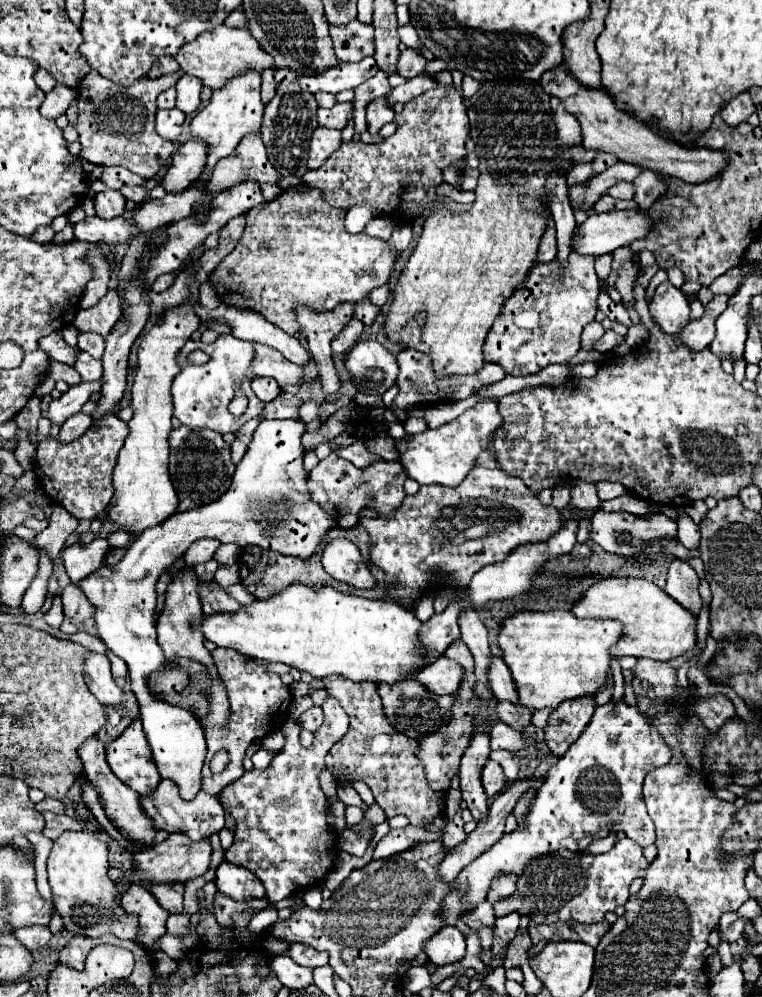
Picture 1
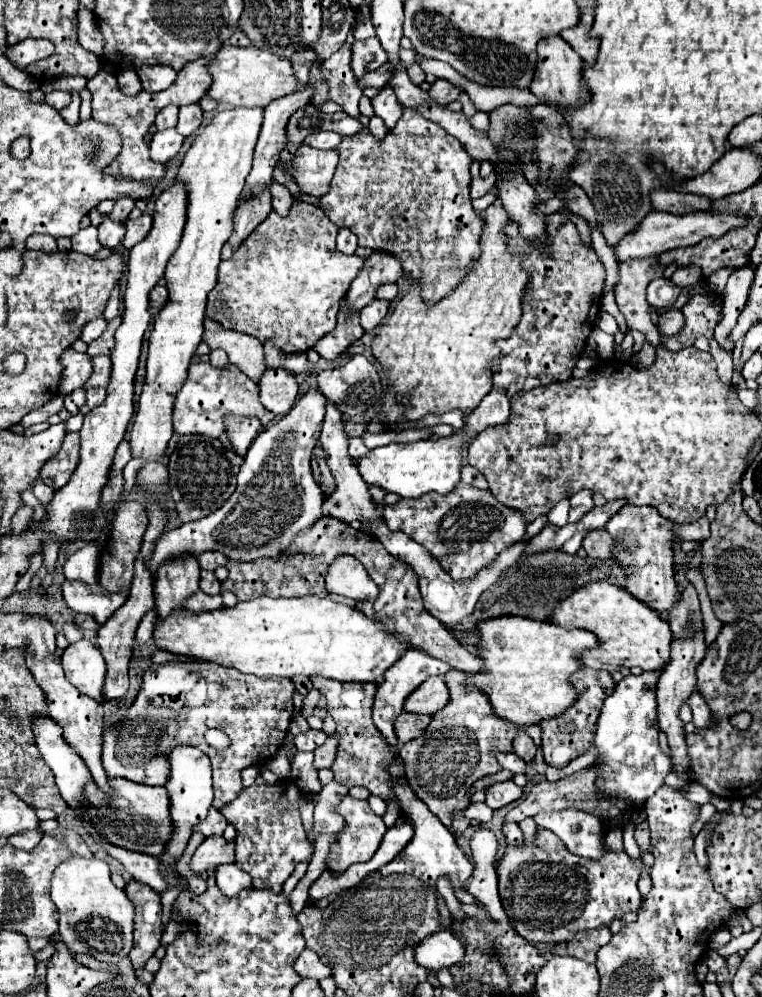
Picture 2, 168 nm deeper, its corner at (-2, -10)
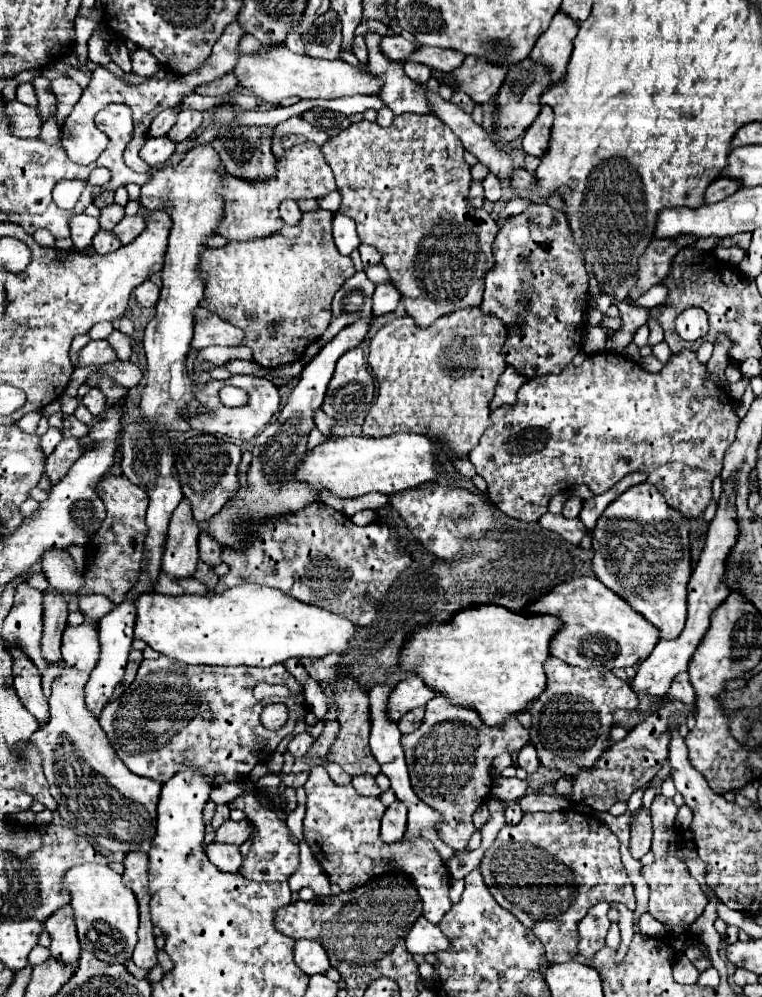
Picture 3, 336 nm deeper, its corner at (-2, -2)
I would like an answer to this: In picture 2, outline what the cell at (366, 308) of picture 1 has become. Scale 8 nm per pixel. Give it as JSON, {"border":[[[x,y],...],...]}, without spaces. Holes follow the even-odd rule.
{"border":[[[372,301],[370,305],[366,305],[362,311],[360,311],[360,323],[364,327],[366,333],[372,333],[380,323],[382,319],[386,317],[388,313],[388,303],[386,301]]]}

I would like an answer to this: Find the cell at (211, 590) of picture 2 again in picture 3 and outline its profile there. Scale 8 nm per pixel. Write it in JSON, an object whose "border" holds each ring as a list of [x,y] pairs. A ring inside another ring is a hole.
{"border":[[[198,561],[198,567],[196,567],[196,571],[194,571],[194,575],[192,575],[194,579],[198,579],[200,583],[204,583],[210,591],[216,587],[216,583],[218,583],[218,575],[212,571],[212,567],[208,567],[206,563],[202,563],[202,561]]]}

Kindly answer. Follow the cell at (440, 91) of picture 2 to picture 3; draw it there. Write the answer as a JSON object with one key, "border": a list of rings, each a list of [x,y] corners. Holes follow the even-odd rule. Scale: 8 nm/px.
{"border":[[[467,56],[462,65],[452,73],[458,91],[464,91],[474,103],[488,103],[500,89],[508,67],[494,67],[484,59]]]}

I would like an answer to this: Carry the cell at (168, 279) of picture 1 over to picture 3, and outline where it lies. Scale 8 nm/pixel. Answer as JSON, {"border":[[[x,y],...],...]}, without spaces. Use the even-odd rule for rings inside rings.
{"border":[[[144,281],[142,285],[138,285],[138,287],[134,289],[134,295],[136,295],[136,301],[138,301],[142,307],[154,307],[156,301],[158,301],[160,289],[158,289],[152,281]]]}

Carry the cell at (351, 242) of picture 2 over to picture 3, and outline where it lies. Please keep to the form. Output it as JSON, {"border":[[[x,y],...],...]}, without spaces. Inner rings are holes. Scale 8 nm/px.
{"border":[[[334,213],[332,235],[334,235],[334,243],[342,255],[350,255],[360,245],[360,239],[356,235],[356,223],[342,213]]]}

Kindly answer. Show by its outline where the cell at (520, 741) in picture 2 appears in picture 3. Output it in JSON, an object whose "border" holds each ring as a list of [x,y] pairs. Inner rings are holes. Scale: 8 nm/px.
{"border":[[[528,743],[526,747],[522,747],[522,751],[518,753],[518,765],[530,775],[530,773],[534,773],[536,769],[538,769],[538,765],[540,765],[540,761],[538,761],[538,755],[536,755],[536,749]]]}

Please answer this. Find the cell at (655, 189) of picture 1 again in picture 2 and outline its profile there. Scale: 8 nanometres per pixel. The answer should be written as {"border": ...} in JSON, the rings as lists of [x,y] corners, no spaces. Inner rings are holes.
{"border":[[[654,189],[650,191],[650,203],[652,203],[652,209],[656,211],[692,213],[692,211],[708,211],[712,199],[702,195],[668,191],[668,189]]]}

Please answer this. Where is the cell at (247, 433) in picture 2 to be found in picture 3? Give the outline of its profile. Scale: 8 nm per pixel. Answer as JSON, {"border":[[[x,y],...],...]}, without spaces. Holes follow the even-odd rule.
{"border":[[[224,387],[220,391],[220,399],[222,403],[226,403],[228,407],[238,407],[238,405],[246,405],[248,403],[248,395],[246,391],[238,389],[238,387]]]}

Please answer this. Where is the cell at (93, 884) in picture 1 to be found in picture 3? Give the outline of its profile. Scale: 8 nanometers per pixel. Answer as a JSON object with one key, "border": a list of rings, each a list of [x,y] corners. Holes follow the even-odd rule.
{"border":[[[84,863],[72,867],[62,883],[72,895],[70,905],[76,913],[80,947],[106,963],[126,963],[138,943],[138,903],[134,893],[124,887],[120,875],[108,865]]]}

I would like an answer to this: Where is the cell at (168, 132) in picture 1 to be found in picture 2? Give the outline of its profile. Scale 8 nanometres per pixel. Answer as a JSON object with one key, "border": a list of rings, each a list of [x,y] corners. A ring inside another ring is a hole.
{"border":[[[174,127],[166,131],[156,131],[150,143],[150,157],[158,163],[168,163],[172,157],[178,155],[182,143],[184,143],[184,135],[178,135]]]}

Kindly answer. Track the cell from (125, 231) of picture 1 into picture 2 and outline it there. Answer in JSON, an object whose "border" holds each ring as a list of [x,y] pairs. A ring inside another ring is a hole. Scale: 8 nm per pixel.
{"border":[[[92,225],[88,229],[80,229],[72,237],[72,251],[78,251],[84,255],[96,255],[100,249],[102,245],[98,243],[98,229]]]}

